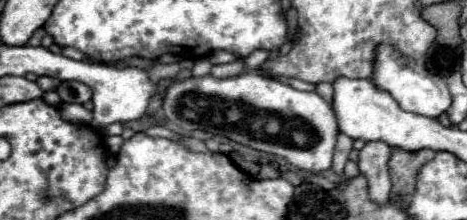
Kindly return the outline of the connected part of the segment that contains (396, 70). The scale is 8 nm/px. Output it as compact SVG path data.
M379 43L375 47L375 59L373 59L373 75L371 75L375 87L387 91L405 111L425 115L425 117L437 117L447 111L451 105L451 95L447 91L447 83L441 75L431 73L425 65L417 63L415 59L401 55L397 47Z

